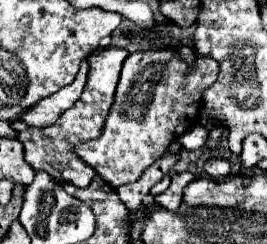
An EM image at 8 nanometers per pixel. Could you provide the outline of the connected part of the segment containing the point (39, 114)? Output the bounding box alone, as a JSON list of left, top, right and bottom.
[20,60,88,128]

